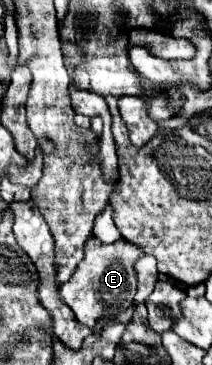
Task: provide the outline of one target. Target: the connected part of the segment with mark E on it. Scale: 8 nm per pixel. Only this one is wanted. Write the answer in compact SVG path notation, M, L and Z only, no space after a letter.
M90 238L84 246L84 258L76 266L72 278L60 284L60 300L72 308L76 320L88 328L94 328L98 320L116 316L118 312L134 304L136 294L136 272L132 264L142 256L138 246L120 240L116 244L102 244L98 238Z

